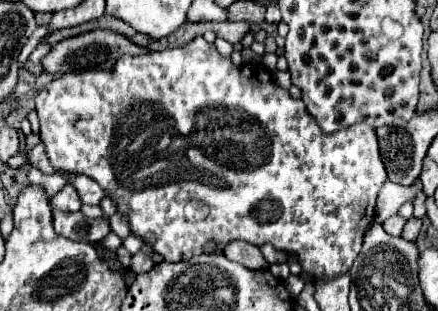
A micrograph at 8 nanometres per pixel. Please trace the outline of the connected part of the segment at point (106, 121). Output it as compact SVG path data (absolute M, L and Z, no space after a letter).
M202 36L194 38L182 48L172 48L164 52L146 52L140 56L122 56L116 60L116 66L112 66L110 70L64 74L60 78L54 78L38 92L36 112L40 118L40 140L46 146L50 164L60 172L86 174L88 178L102 184L102 190L106 190L106 196L112 198L118 212L124 218L128 218L132 234L142 238L148 246L152 246L166 262L190 260L204 252L206 242L214 242L216 252L222 252L226 244L234 240L244 240L254 246L272 244L276 250L294 256L302 266L302 272L310 274L316 280L322 278L326 280L338 274L346 274L354 258L362 250L366 230L374 222L378 192L386 182L386 168L382 164L372 126L354 124L346 130L338 130L338 134L322 134L314 118L306 114L304 102L294 100L288 90L272 82L272 72L252 64L234 66L230 58L220 56L214 44L208 44Z

